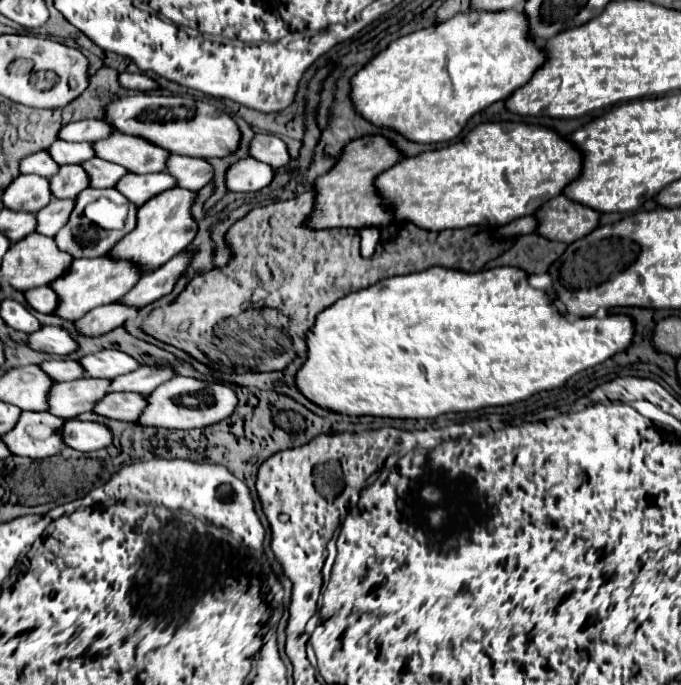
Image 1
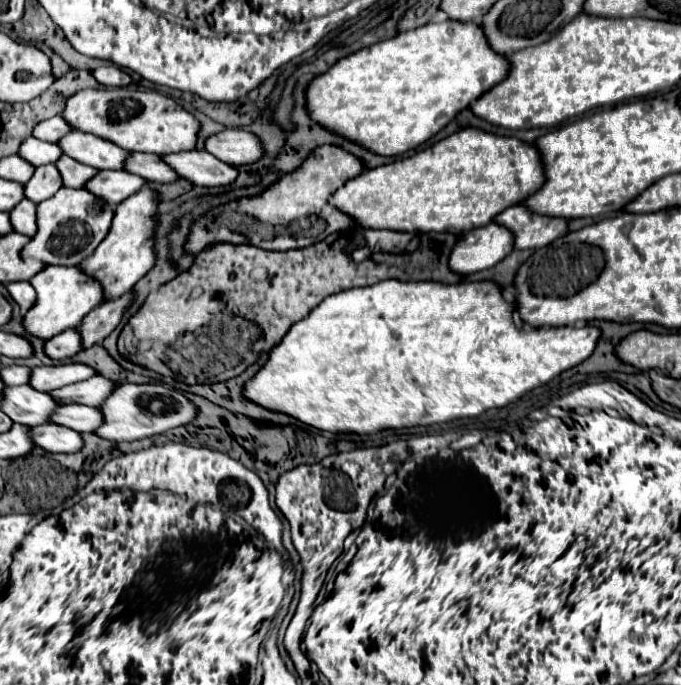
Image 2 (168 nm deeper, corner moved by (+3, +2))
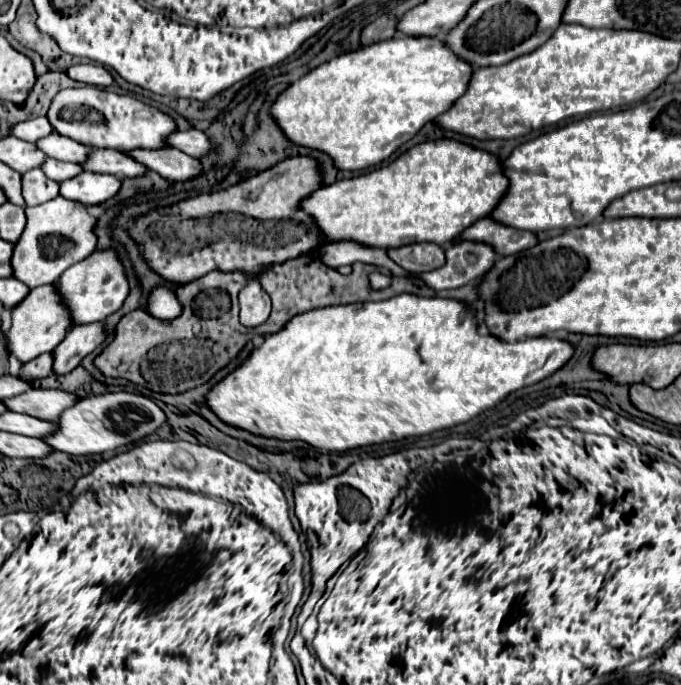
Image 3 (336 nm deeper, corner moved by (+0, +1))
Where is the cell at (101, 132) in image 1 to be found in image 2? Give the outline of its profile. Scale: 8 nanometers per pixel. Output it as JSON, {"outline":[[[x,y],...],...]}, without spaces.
{"outline":[[[55,116],[55,118],[49,118],[49,120],[43,120],[39,122],[35,128],[33,128],[33,136],[39,138],[39,140],[45,140],[45,142],[57,142],[61,136],[65,136],[69,132],[69,124],[61,118],[61,116]]]}

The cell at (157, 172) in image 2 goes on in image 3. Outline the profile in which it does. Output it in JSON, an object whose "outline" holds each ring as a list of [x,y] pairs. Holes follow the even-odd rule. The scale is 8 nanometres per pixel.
{"outline":[[[96,149],[96,153],[92,153],[92,161],[88,161],[84,169],[98,171],[98,173],[110,173],[120,179],[144,177],[148,173],[146,165],[142,165],[134,157],[120,153],[116,149]],[[100,165],[102,165],[102,171],[100,171]]]}

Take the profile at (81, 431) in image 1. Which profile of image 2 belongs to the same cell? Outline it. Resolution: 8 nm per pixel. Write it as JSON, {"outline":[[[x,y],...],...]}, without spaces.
{"outline":[[[41,424],[41,426],[31,426],[31,434],[33,436],[33,444],[37,448],[43,448],[45,452],[77,452],[77,448],[83,446],[81,434],[75,430],[69,430],[65,426],[57,426],[57,424]]]}

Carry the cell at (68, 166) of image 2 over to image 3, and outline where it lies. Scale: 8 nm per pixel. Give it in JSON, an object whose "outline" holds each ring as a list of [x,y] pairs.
{"outline":[[[48,159],[44,165],[44,173],[46,177],[50,177],[52,181],[66,181],[66,179],[72,179],[76,175],[80,175],[84,169],[76,163],[64,163],[64,161],[56,161],[56,159]]]}

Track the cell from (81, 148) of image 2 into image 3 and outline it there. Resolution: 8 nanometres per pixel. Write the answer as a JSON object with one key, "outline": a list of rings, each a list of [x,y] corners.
{"outline":[[[50,133],[48,137],[40,139],[36,145],[52,159],[78,163],[78,165],[84,165],[88,161],[88,155],[92,153],[92,147],[82,145],[70,137],[60,135],[60,133]]]}

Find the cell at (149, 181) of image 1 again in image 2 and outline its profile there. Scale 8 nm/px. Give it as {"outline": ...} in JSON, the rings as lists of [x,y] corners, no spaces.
{"outline":[[[103,170],[103,172],[97,172],[97,176],[89,180],[89,184],[85,184],[85,190],[93,192],[93,196],[97,196],[103,202],[119,204],[121,200],[135,194],[143,184],[145,180],[141,180],[141,176],[137,174],[129,174],[125,170],[121,172]]]}

